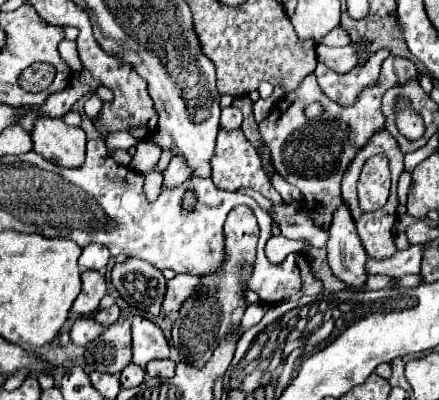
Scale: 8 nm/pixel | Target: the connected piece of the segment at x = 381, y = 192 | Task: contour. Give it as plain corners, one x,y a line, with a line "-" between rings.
372,155
360,173
358,181
358,197
360,207
366,211
380,209
390,191
390,175
388,175
388,157
386,155

